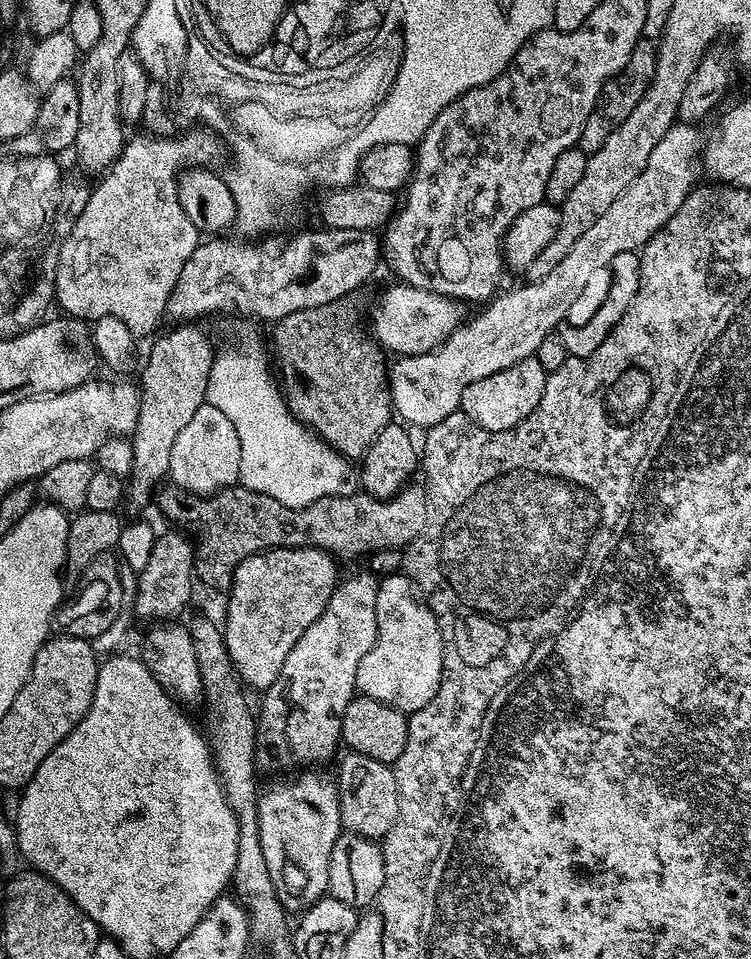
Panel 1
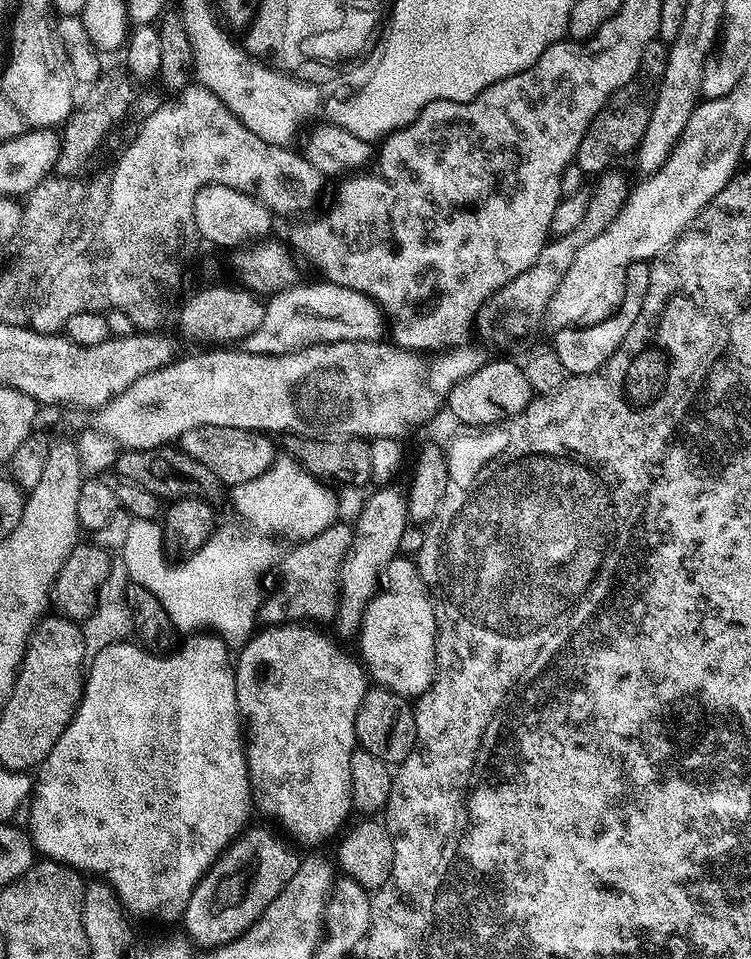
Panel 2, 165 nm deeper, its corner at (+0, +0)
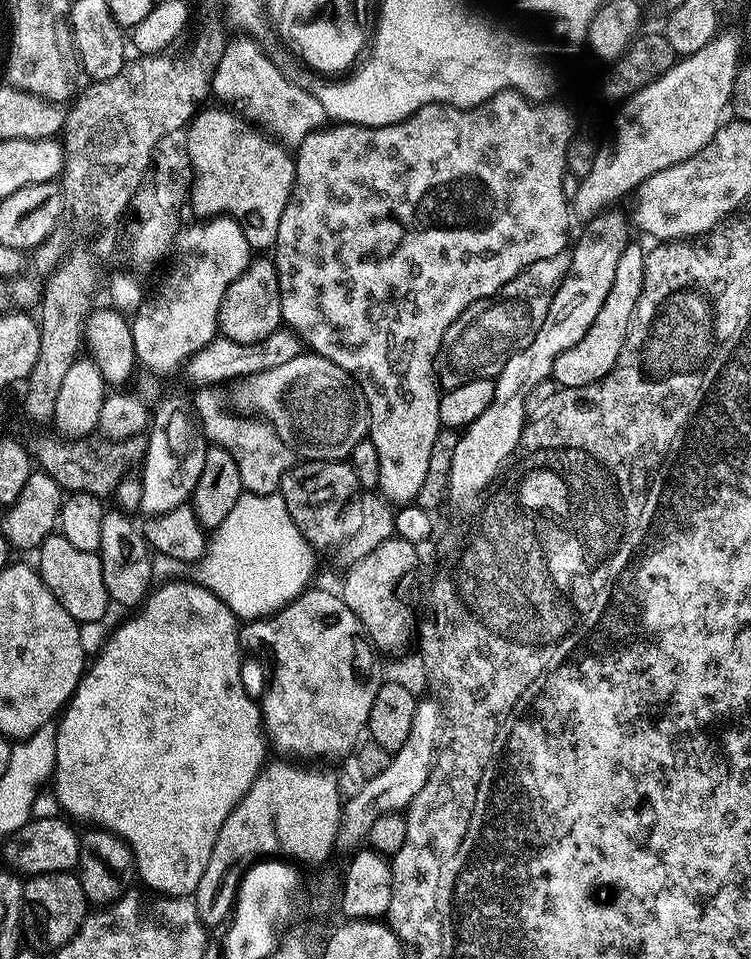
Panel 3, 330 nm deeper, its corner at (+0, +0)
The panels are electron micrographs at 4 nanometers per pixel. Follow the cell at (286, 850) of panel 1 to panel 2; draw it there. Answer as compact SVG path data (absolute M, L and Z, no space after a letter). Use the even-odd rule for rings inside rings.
M285 622L261 627L252 632L248 641L238 649L238 655L234 660L236 674L236 697L238 698L238 710L242 721L242 735L246 741L248 754L248 773L250 774L250 786L252 787L252 802L257 809L260 808L268 816L273 816L283 826L285 833L293 832L304 844L320 844L328 840L348 820L348 815L354 812L352 803L352 775L350 774L350 758L357 751L356 743L356 719L358 718L358 706L362 706L364 693L370 687L366 669L355 655L352 656L336 640L331 640L324 632L315 632L312 628L303 628L300 622Z

